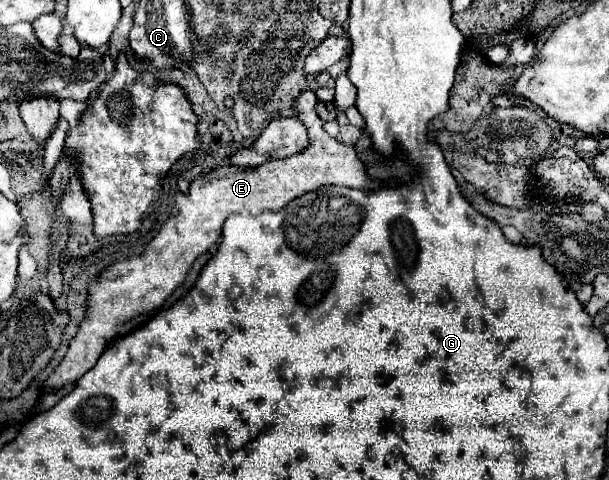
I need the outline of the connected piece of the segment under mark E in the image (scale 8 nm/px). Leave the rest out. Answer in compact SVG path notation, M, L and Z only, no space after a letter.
M304 90L292 104L294 118L300 120L308 130L308 148L304 148L304 152L292 154L282 160L274 158L256 168L220 166L206 174L200 174L190 182L190 190L186 194L178 192L174 196L176 206L172 208L170 218L166 220L162 230L148 242L146 250L140 256L112 262L98 274L96 280L88 284L84 320L80 322L64 360L44 380L44 394L54 394L68 382L76 382L96 364L100 354L106 350L106 344L146 324L154 316L154 312L162 308L176 286L184 282L192 262L218 242L222 224L230 214L260 214L264 210L277 212L290 200L324 184L342 184L360 190L378 188L378 184L366 178L364 164L354 154L354 148L336 142L324 132L324 120L318 116L316 106L318 98L312 90Z

